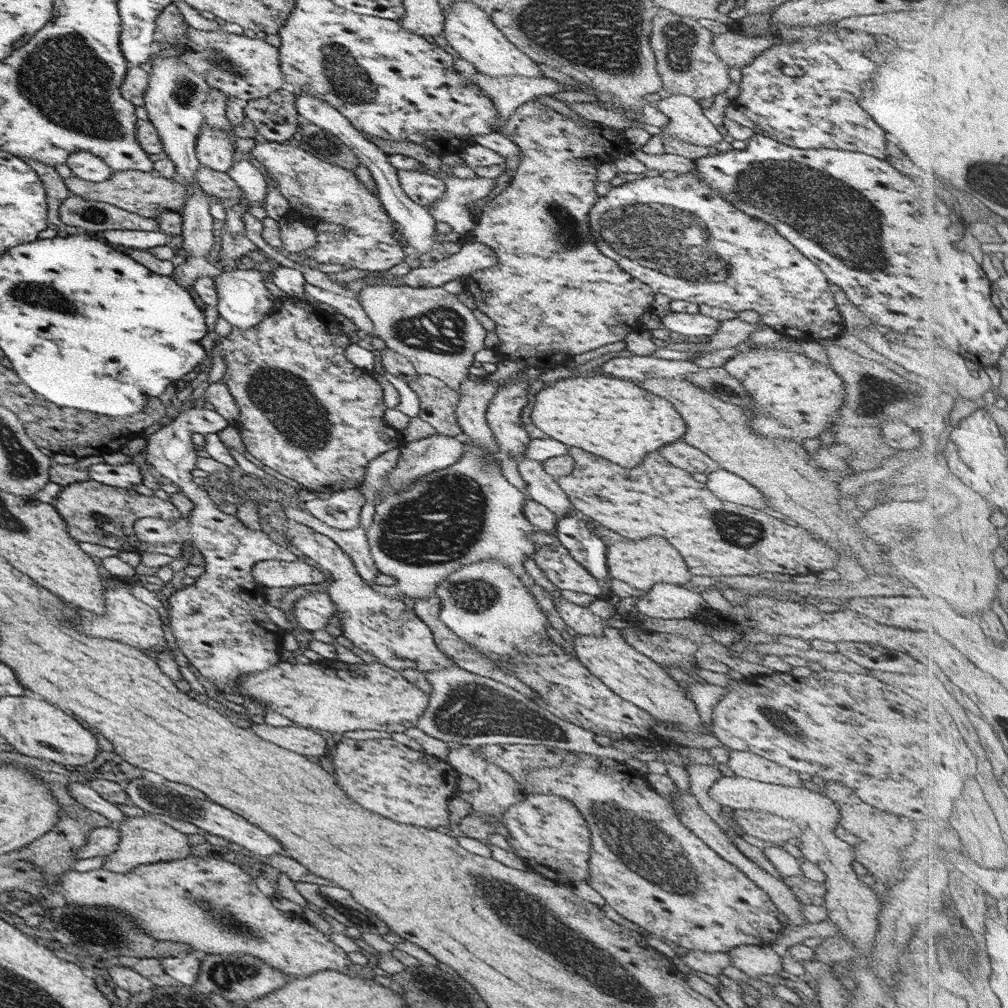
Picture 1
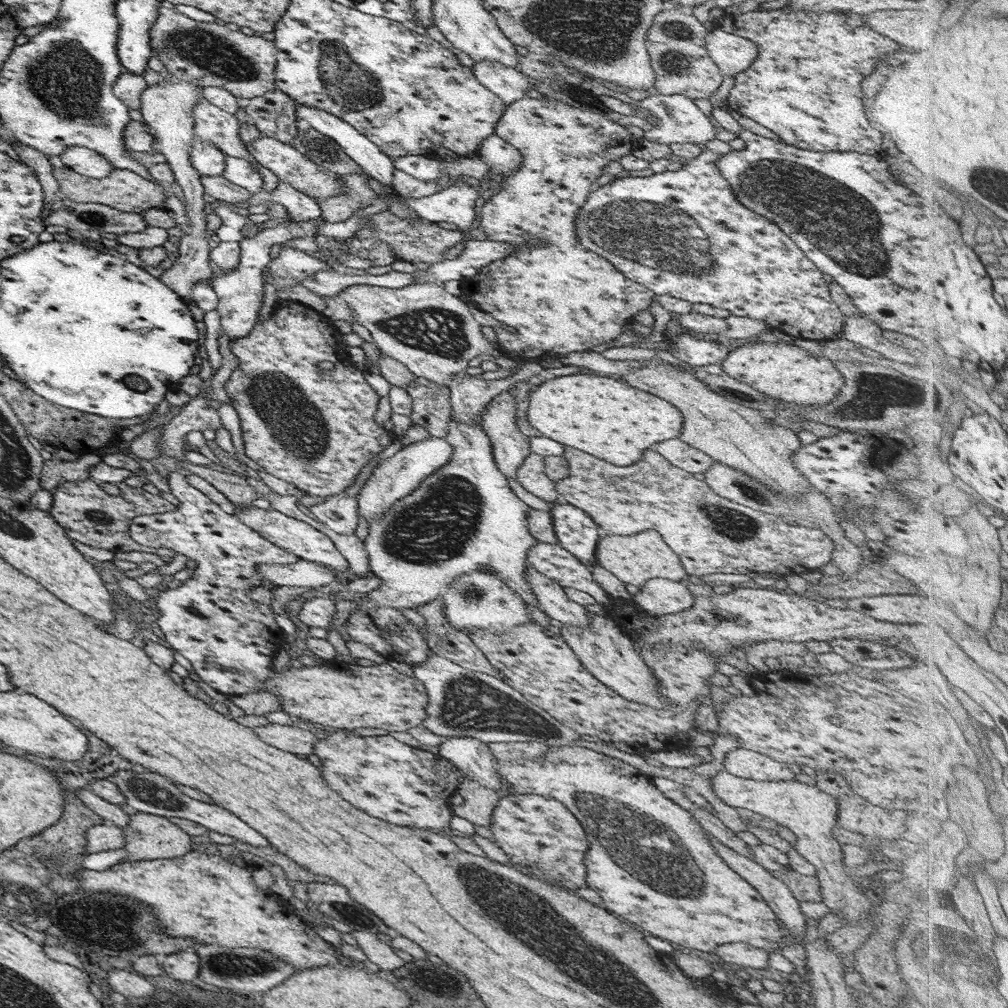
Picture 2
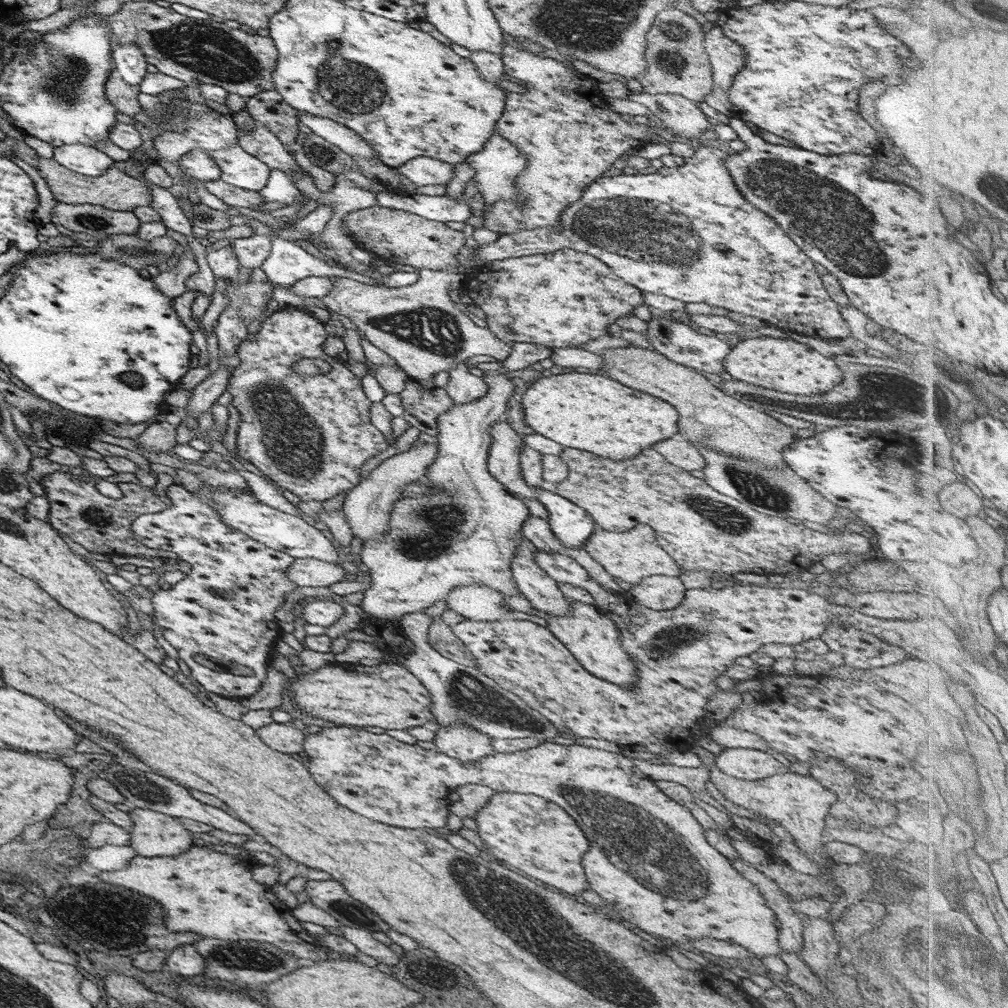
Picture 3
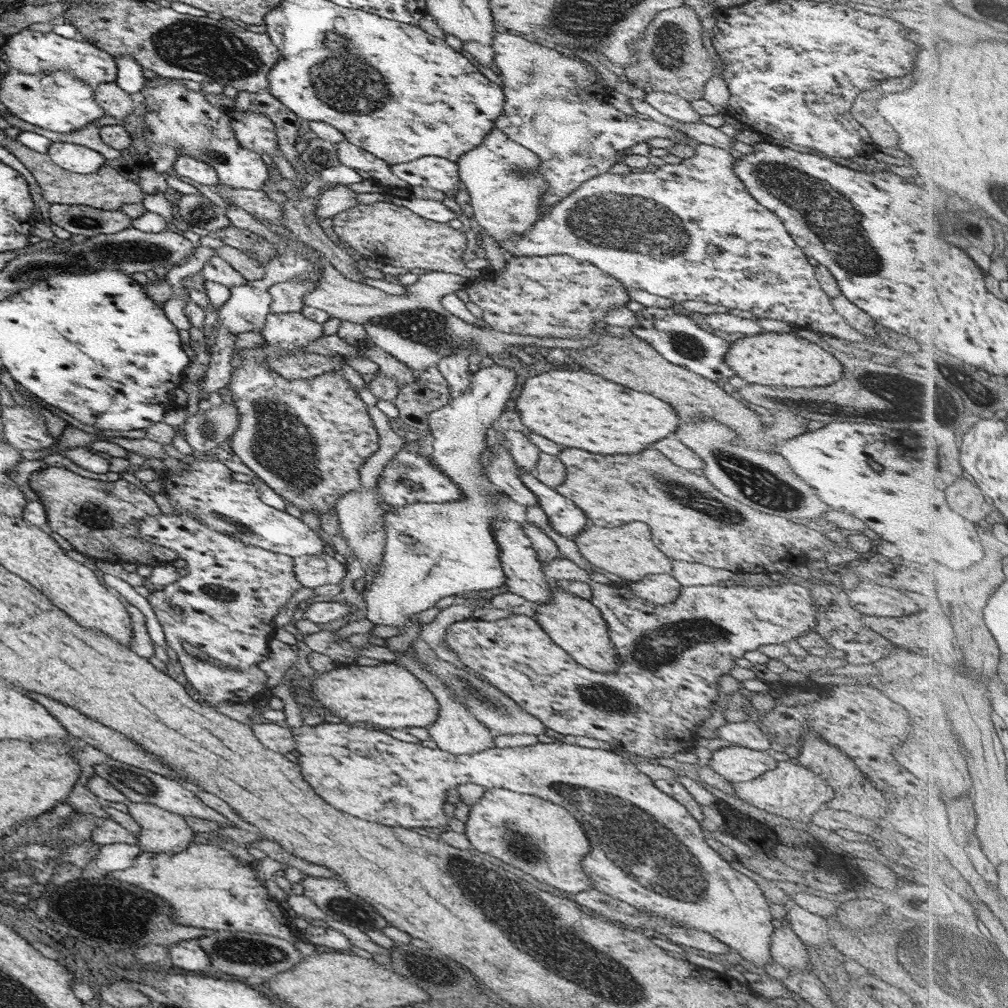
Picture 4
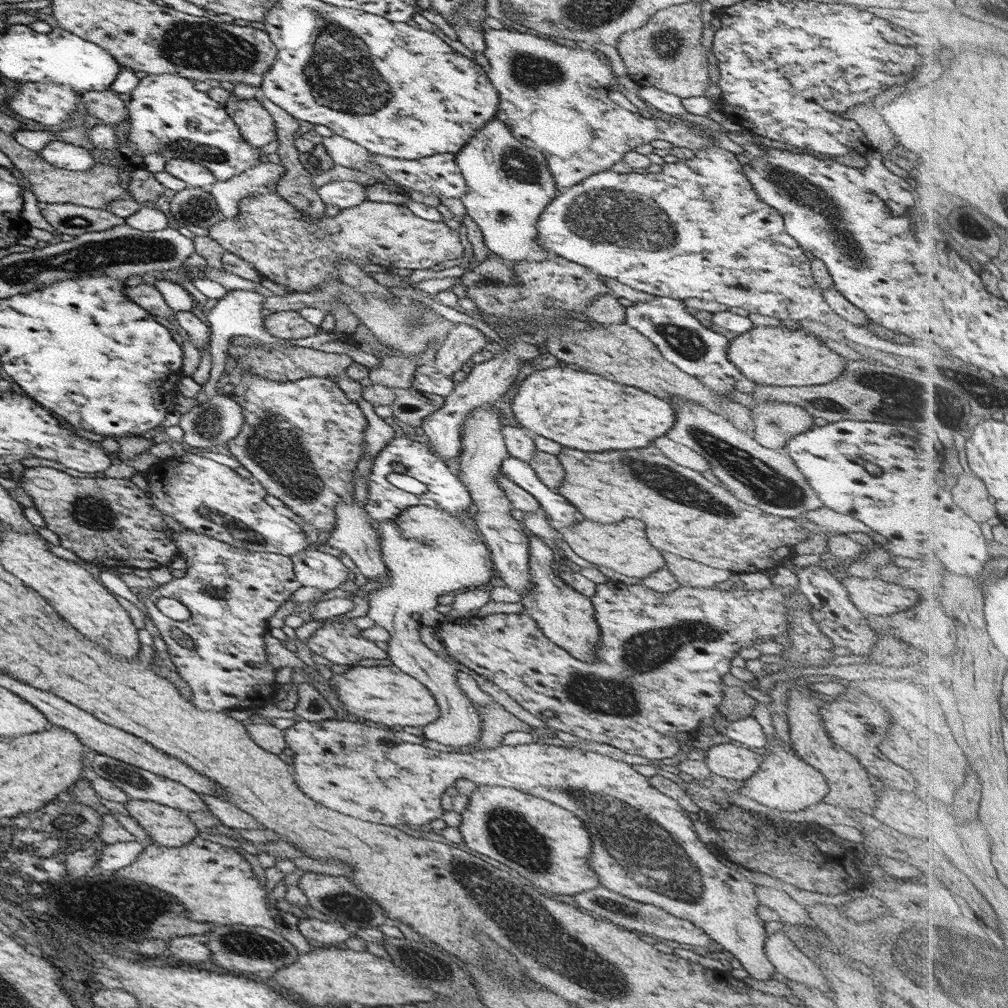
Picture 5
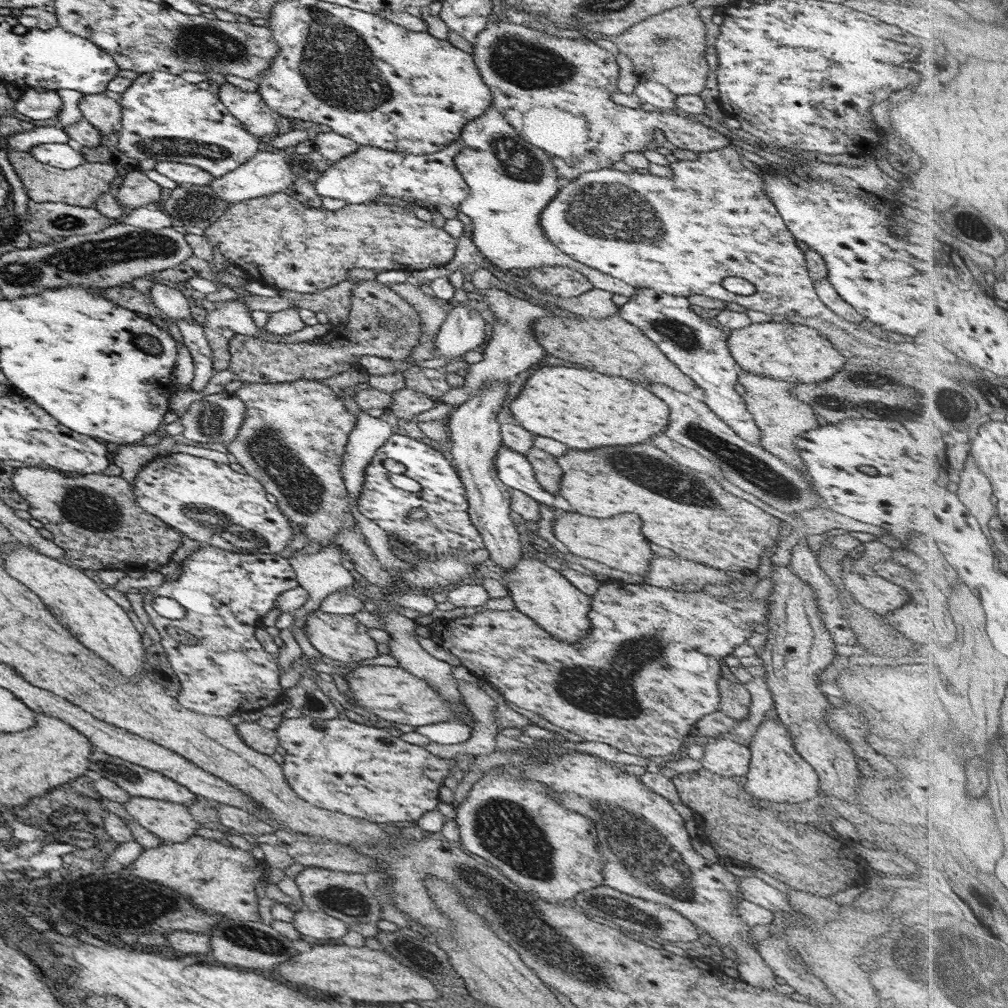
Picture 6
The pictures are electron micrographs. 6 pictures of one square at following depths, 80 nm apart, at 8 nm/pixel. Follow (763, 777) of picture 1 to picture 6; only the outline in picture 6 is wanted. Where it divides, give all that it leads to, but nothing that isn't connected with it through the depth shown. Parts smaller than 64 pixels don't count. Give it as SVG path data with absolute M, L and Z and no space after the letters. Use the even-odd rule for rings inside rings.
M714 739L702 747L700 763L703 769L724 777L745 776L750 757L748 747L731 739Z

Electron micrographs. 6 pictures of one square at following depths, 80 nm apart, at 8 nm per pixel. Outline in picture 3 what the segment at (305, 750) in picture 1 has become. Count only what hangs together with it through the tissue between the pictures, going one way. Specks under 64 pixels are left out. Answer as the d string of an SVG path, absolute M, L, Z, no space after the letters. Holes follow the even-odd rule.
M269 723L254 730L265 746L283 754L298 753L302 750L303 731L291 724Z

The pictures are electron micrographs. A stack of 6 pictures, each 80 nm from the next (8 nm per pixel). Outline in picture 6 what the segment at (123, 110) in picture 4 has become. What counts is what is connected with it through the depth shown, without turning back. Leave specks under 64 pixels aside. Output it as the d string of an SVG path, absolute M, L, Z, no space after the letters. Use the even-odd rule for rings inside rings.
M103 93L85 94L77 104L84 122L95 127L101 135L113 133L120 125L121 113L119 103Z

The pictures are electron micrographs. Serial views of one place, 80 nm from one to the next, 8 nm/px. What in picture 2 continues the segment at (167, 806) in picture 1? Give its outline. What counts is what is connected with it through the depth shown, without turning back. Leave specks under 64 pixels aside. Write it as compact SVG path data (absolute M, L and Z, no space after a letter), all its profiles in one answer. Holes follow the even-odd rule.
M117 770L115 774L107 778L118 788L118 791L125 798L125 804L134 808L138 812L145 814L153 814L165 819L183 818L203 826L209 832L215 832L221 835L234 838L238 842L248 844L251 846L257 846L257 848L263 848L263 846L270 846L267 840L250 828L247 824L243 823L239 818L235 817L231 812L224 810L216 805L205 804L205 802L197 802L196 799L188 797L183 794L176 784L170 782L164 777L160 777L155 773L137 773L130 770Z

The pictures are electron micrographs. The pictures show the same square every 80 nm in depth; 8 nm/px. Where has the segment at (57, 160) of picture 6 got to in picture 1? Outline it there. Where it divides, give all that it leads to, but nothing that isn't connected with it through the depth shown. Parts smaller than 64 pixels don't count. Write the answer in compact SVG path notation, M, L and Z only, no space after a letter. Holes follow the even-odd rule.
M86 150L70 151L64 164L77 178L98 183L108 179L112 170L98 157Z

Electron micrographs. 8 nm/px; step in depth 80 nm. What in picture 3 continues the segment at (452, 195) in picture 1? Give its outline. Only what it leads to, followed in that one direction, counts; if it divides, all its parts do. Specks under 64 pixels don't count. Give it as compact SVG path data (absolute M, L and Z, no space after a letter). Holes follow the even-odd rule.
M386 190L376 193L376 204L385 208L407 211L421 218L435 222L465 222L469 217L469 207L462 195L453 201L444 195L429 196L413 194L392 193Z

